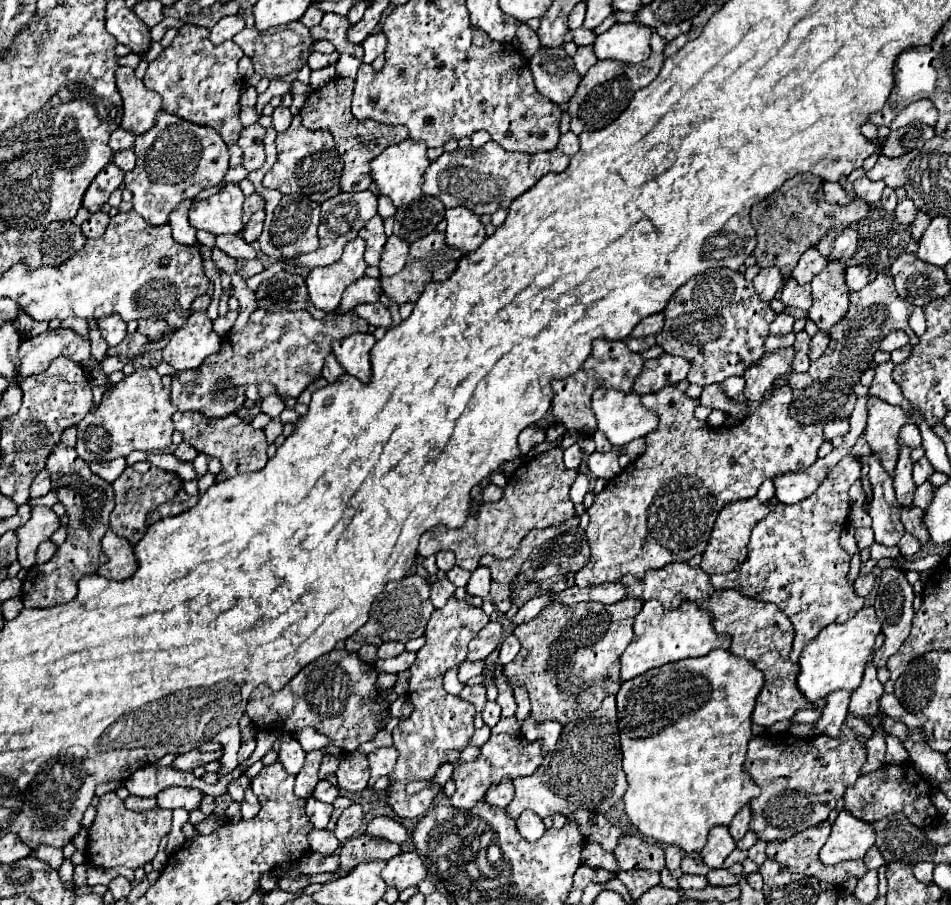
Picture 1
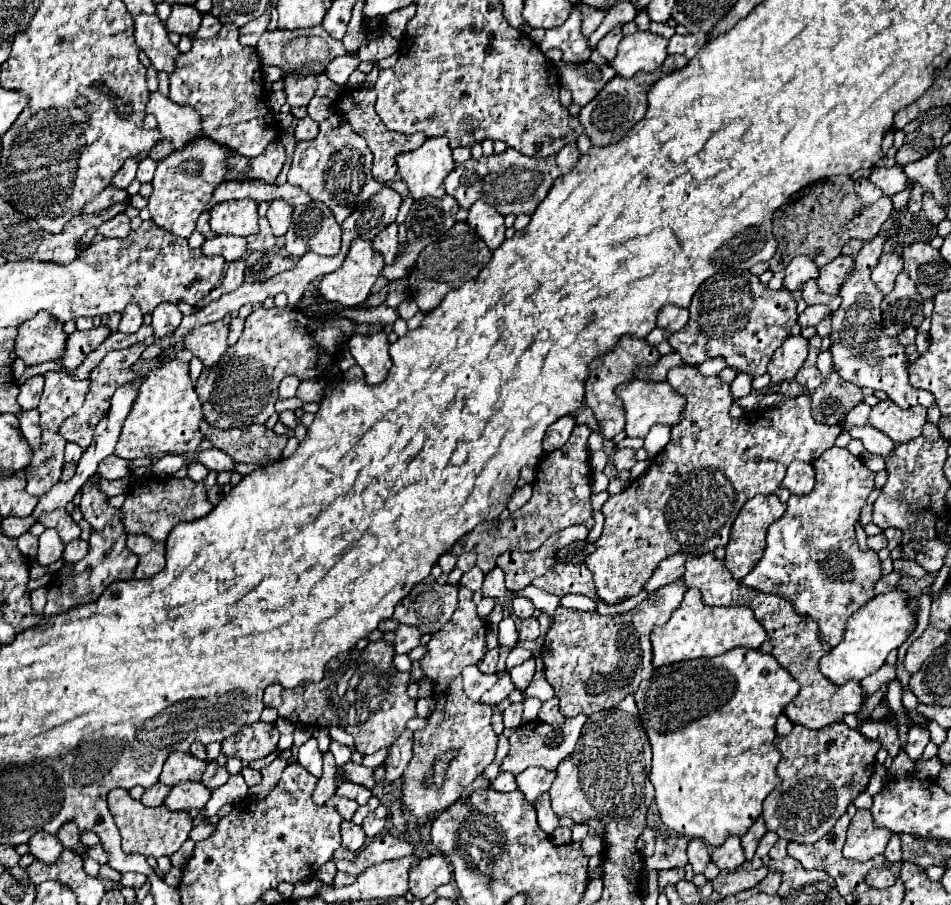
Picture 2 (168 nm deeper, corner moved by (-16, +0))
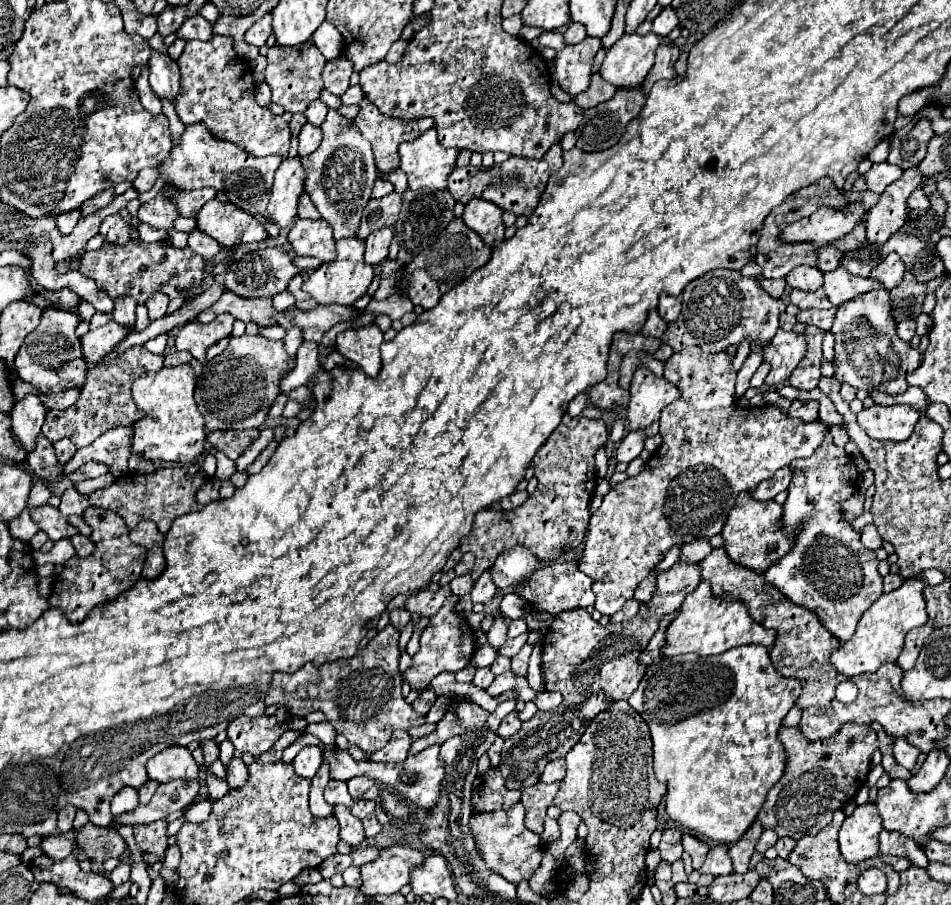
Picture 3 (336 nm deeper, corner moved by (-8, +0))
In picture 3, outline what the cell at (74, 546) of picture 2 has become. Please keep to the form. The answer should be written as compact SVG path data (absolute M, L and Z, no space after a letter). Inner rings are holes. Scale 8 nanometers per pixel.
M76 534L76 536L72 538L72 544L74 544L74 548L76 548L76 554L78 554L80 558L84 558L84 556L90 556L90 554L94 552L94 542L92 542L88 536Z

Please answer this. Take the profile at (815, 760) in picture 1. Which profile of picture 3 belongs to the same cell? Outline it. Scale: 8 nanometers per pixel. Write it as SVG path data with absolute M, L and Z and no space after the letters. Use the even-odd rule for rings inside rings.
M844 724L840 732L824 740L806 740L798 726L782 726L778 738L786 748L788 768L768 792L758 820L780 838L792 836L800 840L804 836L814 836L832 822L832 812L844 808L866 782L872 754L878 750L878 736L868 724Z

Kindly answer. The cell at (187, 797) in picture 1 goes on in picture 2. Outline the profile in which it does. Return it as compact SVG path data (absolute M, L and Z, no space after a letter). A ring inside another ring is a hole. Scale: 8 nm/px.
M180 782L170 790L164 804L168 810L200 810L208 800L210 790L202 782Z

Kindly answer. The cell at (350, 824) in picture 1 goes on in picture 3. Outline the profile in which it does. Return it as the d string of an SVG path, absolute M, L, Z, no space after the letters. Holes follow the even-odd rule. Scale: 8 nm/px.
M366 816L364 820L364 830L366 830L366 838L374 838L380 830L382 830L382 826L380 826L380 822L376 820L376 816Z

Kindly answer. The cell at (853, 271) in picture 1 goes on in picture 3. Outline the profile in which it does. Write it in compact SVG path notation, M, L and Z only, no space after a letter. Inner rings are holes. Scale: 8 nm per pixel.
M892 252L892 254L888 254L874 270L872 270L872 278L876 278L876 280L880 280L884 286L886 286L886 290L892 290L896 284L900 284L900 280L902 280L902 276L904 276L904 262L900 260L900 256L896 254L896 252Z

